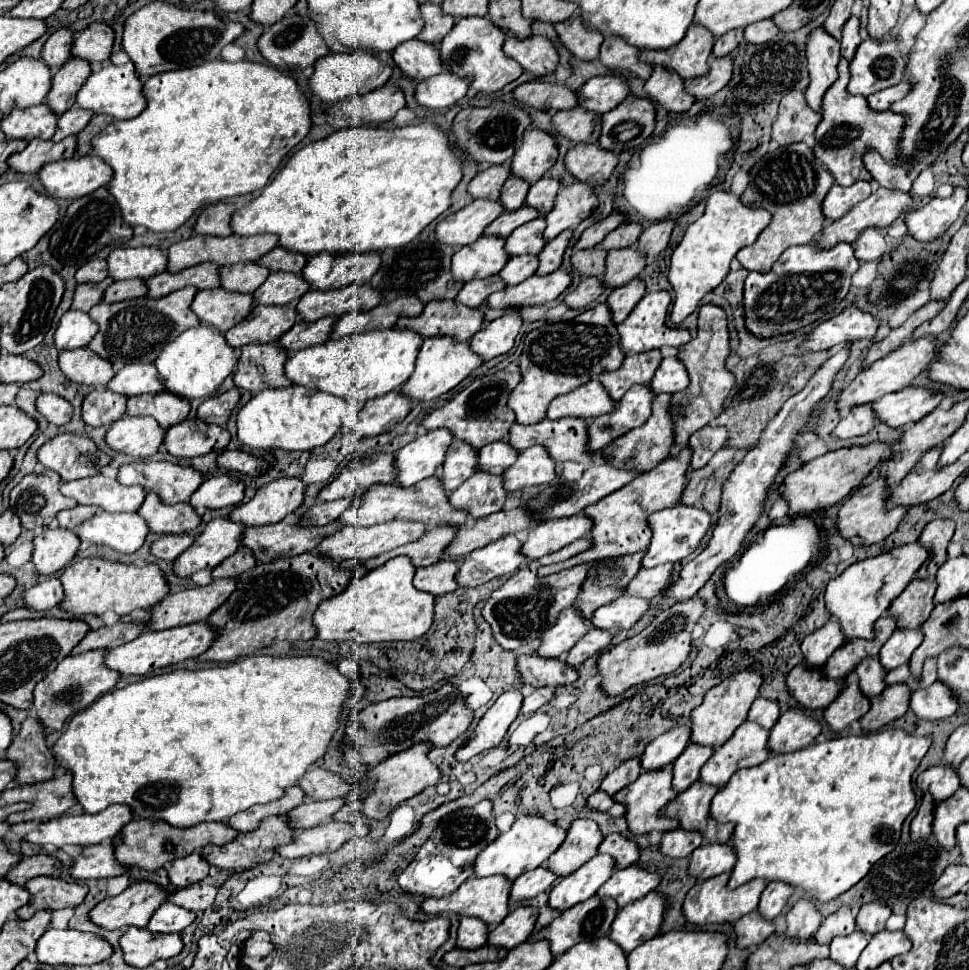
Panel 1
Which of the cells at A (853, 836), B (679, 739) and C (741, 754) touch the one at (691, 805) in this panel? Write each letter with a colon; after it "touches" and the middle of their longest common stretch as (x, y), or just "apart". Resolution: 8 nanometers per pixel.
A: touches (718, 820)
B: apart
C: touches (709, 784)

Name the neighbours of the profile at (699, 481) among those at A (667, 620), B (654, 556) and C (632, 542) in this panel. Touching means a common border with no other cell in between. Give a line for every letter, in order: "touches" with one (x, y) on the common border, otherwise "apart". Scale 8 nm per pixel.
A: apart
B: touches (688, 505)
C: touches (682, 488)

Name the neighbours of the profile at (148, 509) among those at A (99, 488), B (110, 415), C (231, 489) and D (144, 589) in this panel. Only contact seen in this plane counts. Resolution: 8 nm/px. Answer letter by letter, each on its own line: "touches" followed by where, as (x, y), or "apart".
A: touches (142, 502)
B: apart
C: touches (194, 508)
D: apart

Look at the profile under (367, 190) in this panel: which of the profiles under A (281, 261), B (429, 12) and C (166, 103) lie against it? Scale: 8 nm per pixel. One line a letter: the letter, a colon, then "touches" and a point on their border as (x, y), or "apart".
A: touches (294, 251)
B: apart
C: touches (267, 183)

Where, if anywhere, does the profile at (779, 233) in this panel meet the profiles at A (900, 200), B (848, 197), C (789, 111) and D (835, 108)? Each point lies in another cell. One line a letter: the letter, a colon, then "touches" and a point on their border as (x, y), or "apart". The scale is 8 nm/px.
A: touches (820, 231)
B: touches (821, 203)
C: touches (791, 143)
D: touches (823, 165)

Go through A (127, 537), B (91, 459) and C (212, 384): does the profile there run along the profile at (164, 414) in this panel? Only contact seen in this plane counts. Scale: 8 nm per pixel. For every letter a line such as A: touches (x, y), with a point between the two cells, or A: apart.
A: apart
B: apart
C: touches (177, 394)

